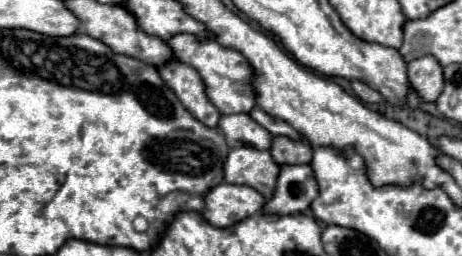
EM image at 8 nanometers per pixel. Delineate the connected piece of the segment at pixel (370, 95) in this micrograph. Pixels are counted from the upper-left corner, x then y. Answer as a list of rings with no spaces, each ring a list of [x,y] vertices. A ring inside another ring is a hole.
[[[351,82],[351,88],[353,88],[353,92],[365,102],[365,104],[371,104],[371,102],[379,102],[381,100],[381,94],[379,92],[375,92],[373,88],[369,88],[367,84],[363,84],[363,82]]]

